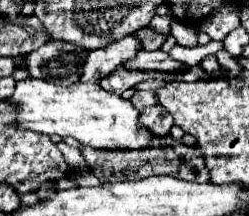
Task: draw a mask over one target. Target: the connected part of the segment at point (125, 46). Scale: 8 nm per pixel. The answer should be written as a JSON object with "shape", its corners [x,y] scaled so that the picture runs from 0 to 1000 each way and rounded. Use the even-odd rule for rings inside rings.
{"shape":[[[518,162],[470,199],[438,199],[430,218],[357,236],[341,273],[341,310],[325,338],[325,384],[398,384],[398,366],[446,347],[478,301],[534,273],[558,236],[558,190],[542,162]]]}

